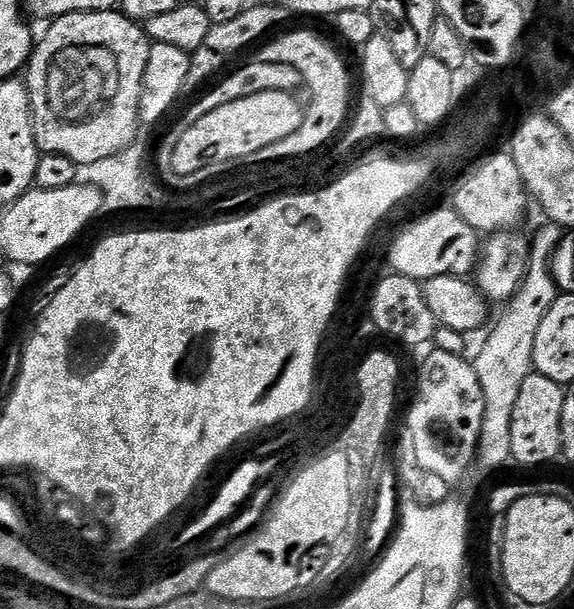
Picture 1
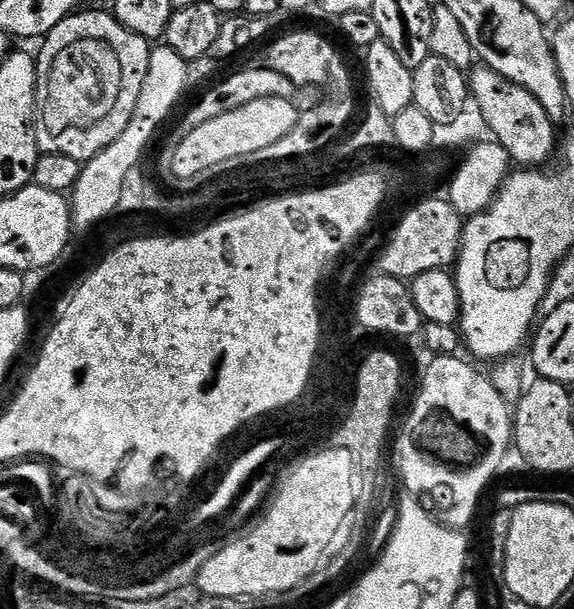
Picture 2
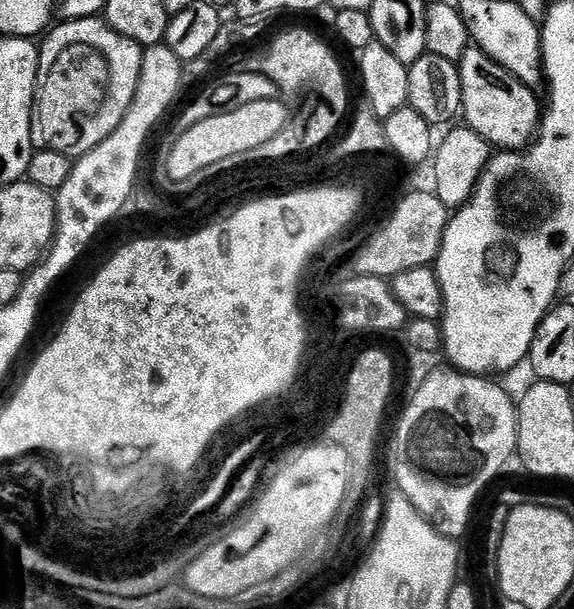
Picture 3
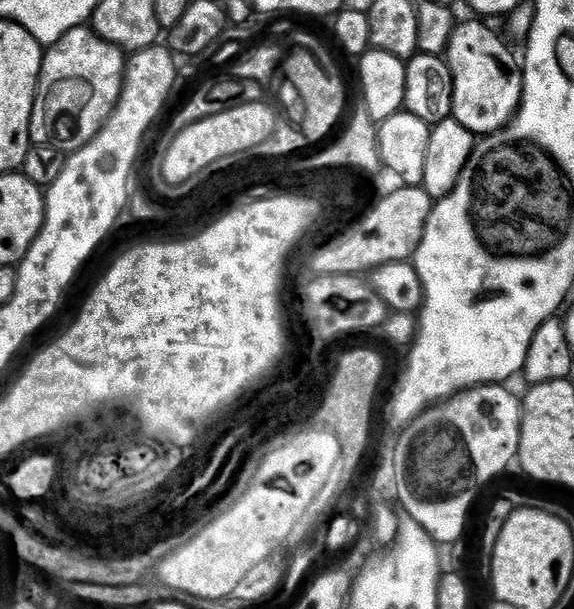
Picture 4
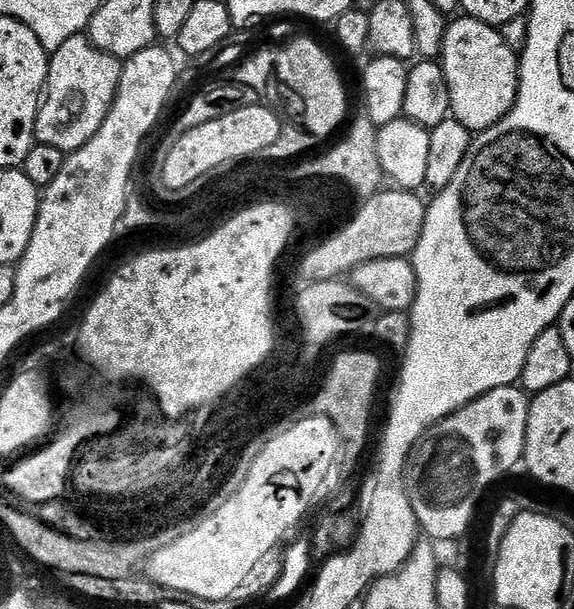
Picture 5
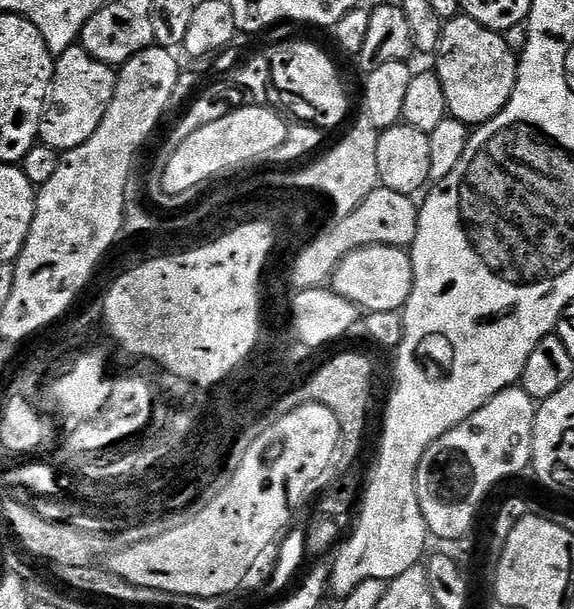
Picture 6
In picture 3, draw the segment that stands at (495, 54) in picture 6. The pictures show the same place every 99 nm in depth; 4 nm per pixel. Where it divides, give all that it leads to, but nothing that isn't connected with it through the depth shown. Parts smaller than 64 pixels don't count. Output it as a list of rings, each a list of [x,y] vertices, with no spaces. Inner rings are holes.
[[[470,46],[462,54],[458,61],[460,70],[460,81],[462,82],[462,120],[467,127],[474,129],[489,145],[500,150],[520,150],[529,143],[528,124],[535,125],[542,116],[542,104],[536,101],[536,96],[529,85],[523,84],[510,70],[498,66],[494,58],[490,58],[482,49]]]

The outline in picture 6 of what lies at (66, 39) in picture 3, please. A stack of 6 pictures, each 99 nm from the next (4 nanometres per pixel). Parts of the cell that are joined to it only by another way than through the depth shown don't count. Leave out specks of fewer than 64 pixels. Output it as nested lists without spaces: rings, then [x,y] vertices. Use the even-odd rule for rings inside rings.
[[[83,46],[67,48],[55,57],[52,87],[48,90],[44,119],[40,121],[39,143],[61,154],[82,146],[98,130],[114,98],[116,77],[113,65],[98,62]]]

